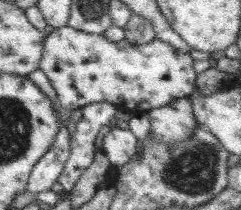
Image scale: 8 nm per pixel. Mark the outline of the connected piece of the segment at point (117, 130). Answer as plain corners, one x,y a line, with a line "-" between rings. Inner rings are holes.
111,126
103,138
103,152
113,166
125,166
136,156
137,139
129,129

